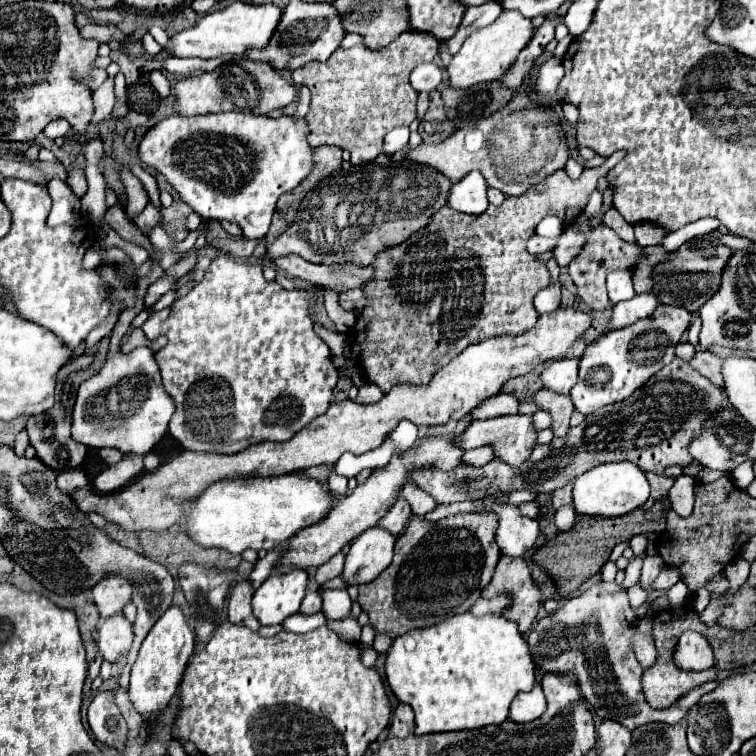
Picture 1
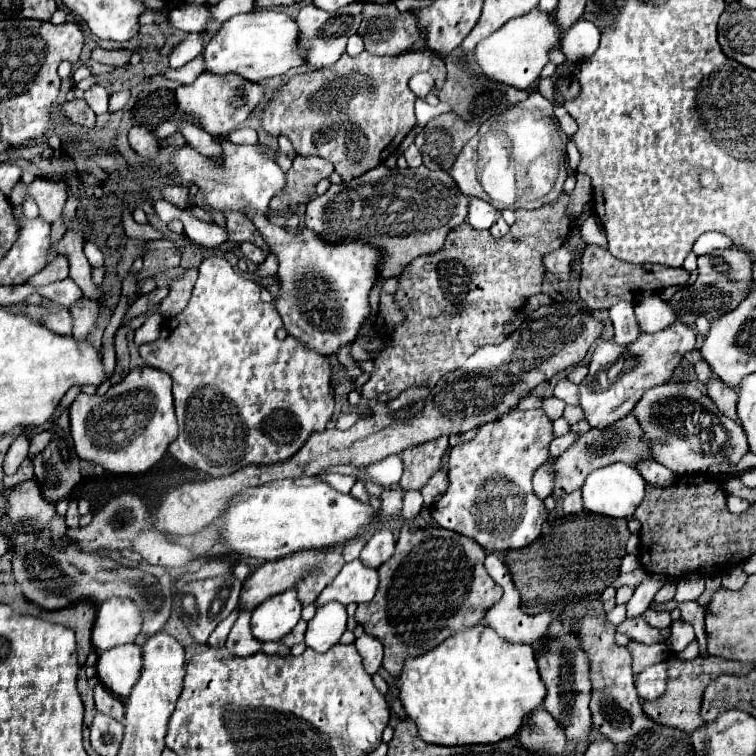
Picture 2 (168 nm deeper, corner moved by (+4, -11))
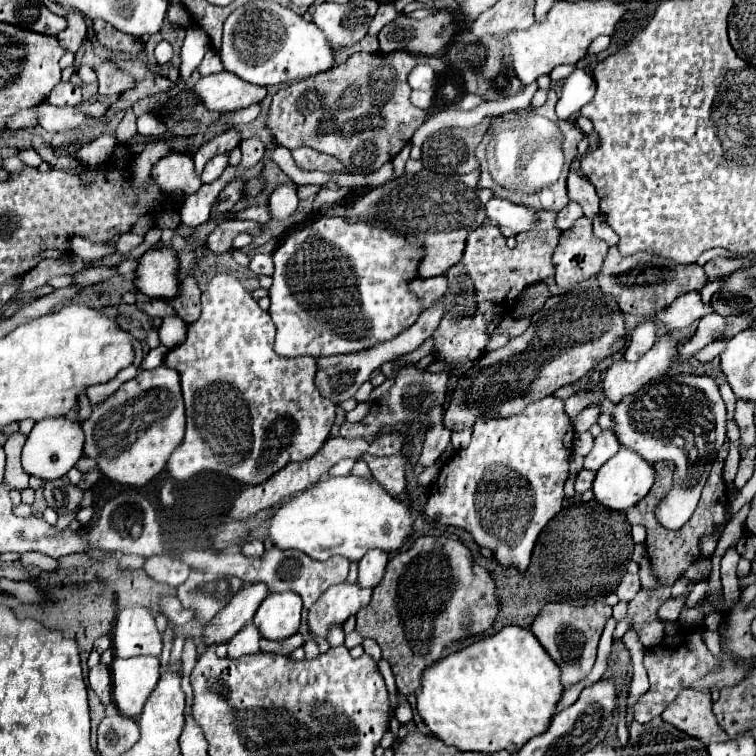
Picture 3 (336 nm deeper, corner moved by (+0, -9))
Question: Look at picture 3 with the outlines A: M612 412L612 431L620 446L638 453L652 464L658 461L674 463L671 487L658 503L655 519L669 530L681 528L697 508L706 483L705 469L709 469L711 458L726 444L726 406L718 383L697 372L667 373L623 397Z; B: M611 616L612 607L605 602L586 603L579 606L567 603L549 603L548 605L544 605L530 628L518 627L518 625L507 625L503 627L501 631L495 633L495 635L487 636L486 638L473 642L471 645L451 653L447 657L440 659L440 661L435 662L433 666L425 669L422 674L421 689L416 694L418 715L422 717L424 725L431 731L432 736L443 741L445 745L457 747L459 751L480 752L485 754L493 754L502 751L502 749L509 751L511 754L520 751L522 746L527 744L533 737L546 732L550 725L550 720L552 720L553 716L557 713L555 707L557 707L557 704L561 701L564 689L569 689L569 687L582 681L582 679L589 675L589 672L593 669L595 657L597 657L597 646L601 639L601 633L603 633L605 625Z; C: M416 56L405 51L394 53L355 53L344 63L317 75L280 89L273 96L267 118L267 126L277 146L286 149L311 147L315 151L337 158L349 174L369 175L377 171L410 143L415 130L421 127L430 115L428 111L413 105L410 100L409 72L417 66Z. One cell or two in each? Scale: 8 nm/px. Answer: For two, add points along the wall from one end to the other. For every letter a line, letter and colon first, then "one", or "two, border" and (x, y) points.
A: one
B: two, border (530, 628), (538, 642), (560, 669), (559, 680), (564, 688)
C: one

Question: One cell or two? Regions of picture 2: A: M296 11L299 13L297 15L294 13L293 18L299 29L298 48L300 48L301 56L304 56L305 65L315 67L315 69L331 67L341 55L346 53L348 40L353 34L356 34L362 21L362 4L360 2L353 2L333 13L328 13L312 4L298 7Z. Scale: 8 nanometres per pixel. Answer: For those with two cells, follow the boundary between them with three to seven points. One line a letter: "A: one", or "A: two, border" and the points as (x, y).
A: one

